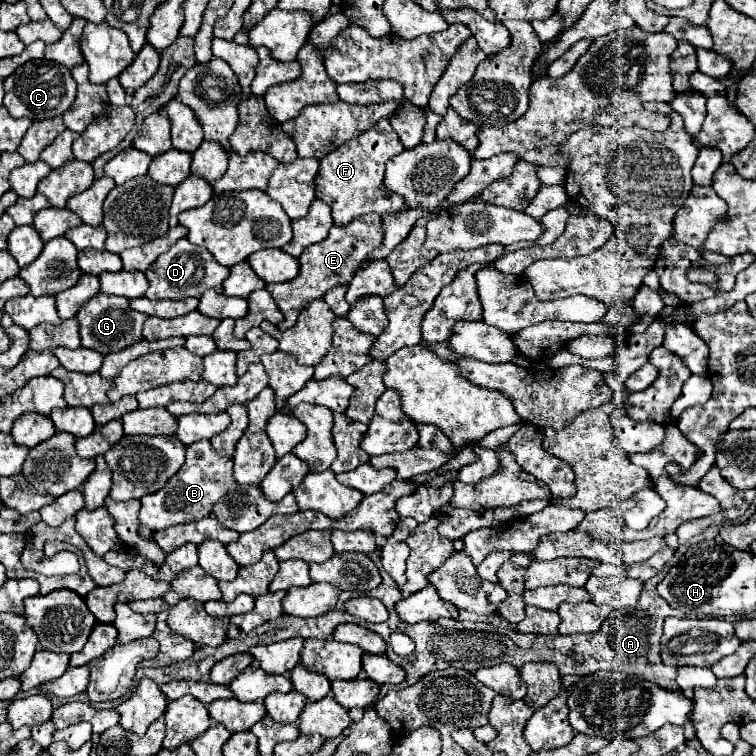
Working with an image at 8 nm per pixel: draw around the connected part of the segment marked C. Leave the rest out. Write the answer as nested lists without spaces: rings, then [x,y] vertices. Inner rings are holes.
[[[30,62],[26,66],[22,66],[16,74],[8,76],[4,80],[4,106],[8,108],[10,116],[14,118],[30,118],[30,120],[46,120],[46,118],[54,118],[60,116],[62,112],[66,112],[74,98],[76,98],[76,82],[70,76],[70,70],[64,68],[62,64],[56,62]]]

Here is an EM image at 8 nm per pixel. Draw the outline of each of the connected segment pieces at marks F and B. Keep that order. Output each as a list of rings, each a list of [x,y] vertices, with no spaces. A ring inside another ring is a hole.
[[[388,118],[380,120],[372,126],[372,130],[348,140],[348,144],[342,144],[320,160],[320,170],[314,180],[314,194],[332,208],[334,224],[346,226],[356,216],[370,212],[398,212],[404,206],[402,196],[396,196],[396,192],[386,192],[384,188],[384,164],[404,150],[388,122]]]
[[[200,440],[192,446],[188,446],[188,460],[184,462],[184,468],[180,472],[176,472],[176,476],[172,476],[172,480],[168,480],[168,484],[162,490],[140,498],[140,502],[142,502],[140,522],[154,532],[164,530],[174,524],[186,524],[186,522],[202,520],[202,518],[210,516],[212,506],[220,498],[224,498],[230,490],[236,488],[230,458],[220,456],[212,448],[210,440]],[[192,446],[198,446],[198,448],[192,452]]]

